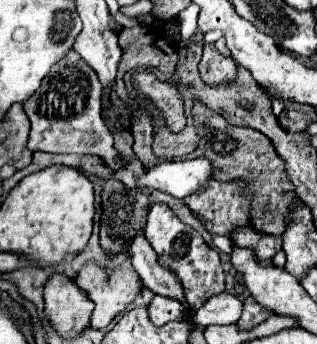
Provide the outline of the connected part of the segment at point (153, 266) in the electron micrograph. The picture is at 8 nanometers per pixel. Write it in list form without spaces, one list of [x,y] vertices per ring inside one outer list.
[[[143,230],[137,232],[137,236],[133,236],[133,244],[129,244],[129,252],[133,256],[133,266],[139,272],[145,288],[153,290],[155,294],[163,294],[163,296],[177,298],[177,300],[185,302],[181,284],[175,280],[175,276],[171,276],[159,264],[157,252],[153,252],[151,244],[145,240]]]

